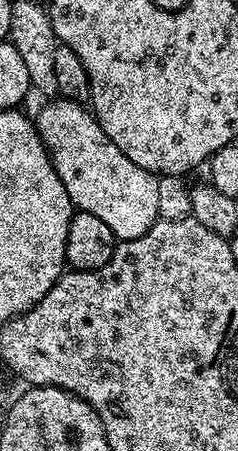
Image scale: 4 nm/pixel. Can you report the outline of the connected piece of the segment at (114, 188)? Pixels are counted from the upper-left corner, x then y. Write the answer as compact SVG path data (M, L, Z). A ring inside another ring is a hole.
M60 97L53 100L35 115L34 123L72 206L104 220L116 240L140 238L160 218L158 176L133 163L80 102Z

